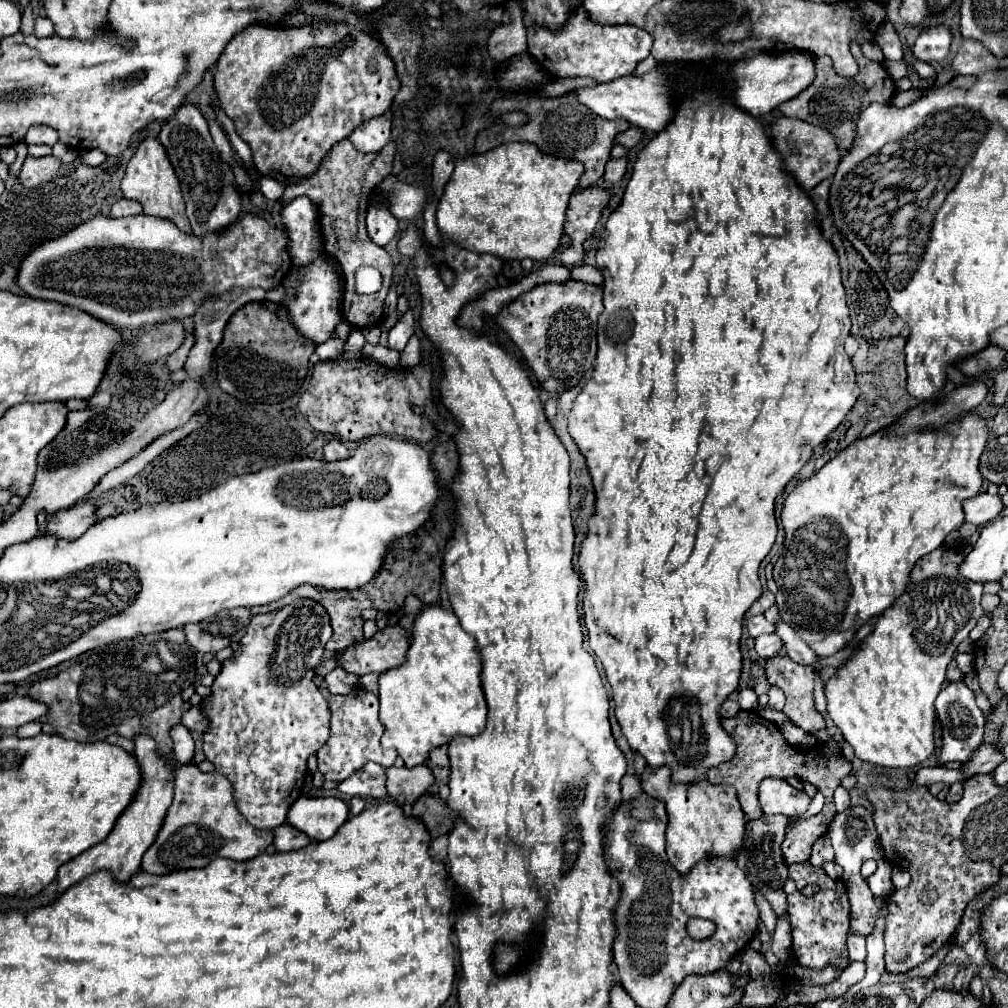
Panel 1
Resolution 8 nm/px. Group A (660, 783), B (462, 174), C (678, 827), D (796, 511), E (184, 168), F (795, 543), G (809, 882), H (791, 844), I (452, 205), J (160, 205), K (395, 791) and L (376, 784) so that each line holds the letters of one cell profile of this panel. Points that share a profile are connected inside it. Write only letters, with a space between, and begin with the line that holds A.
A C
B I
D F
E
G
H
J
K
L

